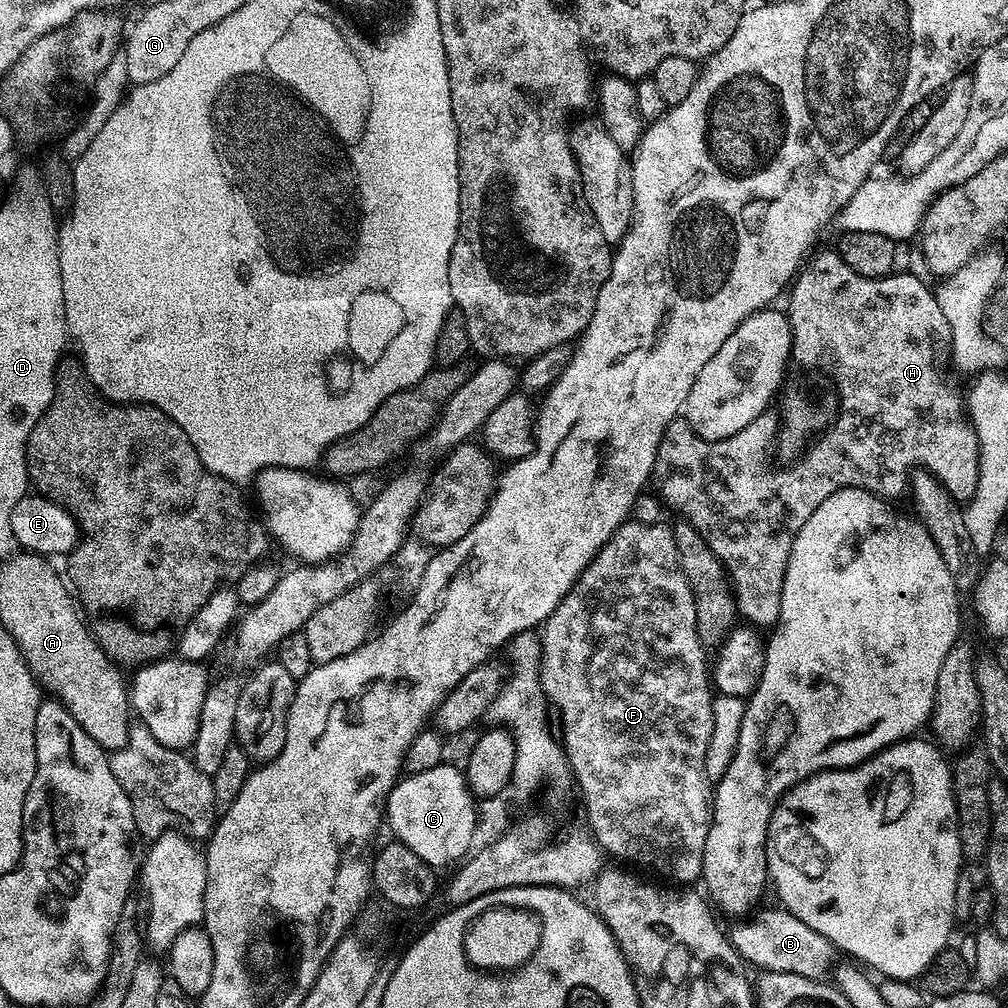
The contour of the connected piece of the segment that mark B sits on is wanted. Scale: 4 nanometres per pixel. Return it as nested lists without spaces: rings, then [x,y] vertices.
[[[780,906],[775,907],[768,908],[765,912],[756,912],[749,920],[737,919],[740,921],[733,926],[732,932],[730,928],[730,939],[740,959],[753,969],[760,968],[764,972],[785,972],[820,980],[828,959],[834,955],[832,945],[826,938],[822,938],[822,934],[810,930],[806,922],[794,918],[792,912]]]

